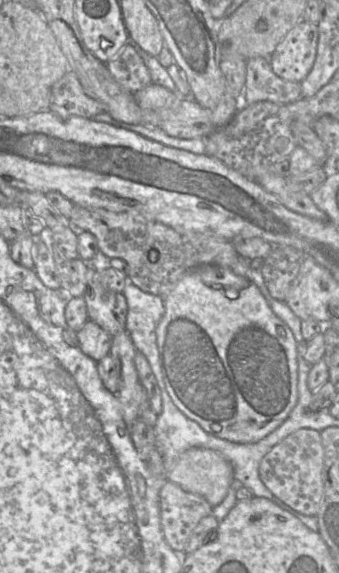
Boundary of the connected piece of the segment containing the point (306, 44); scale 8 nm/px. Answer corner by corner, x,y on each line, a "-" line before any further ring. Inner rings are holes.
299,21
269,57
273,72
286,81
300,83
314,65
318,39
317,24

